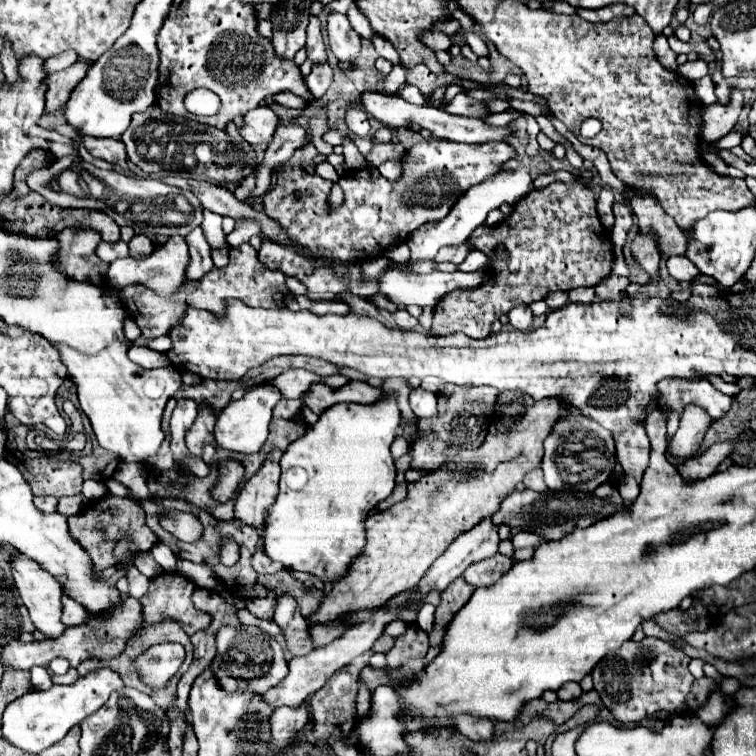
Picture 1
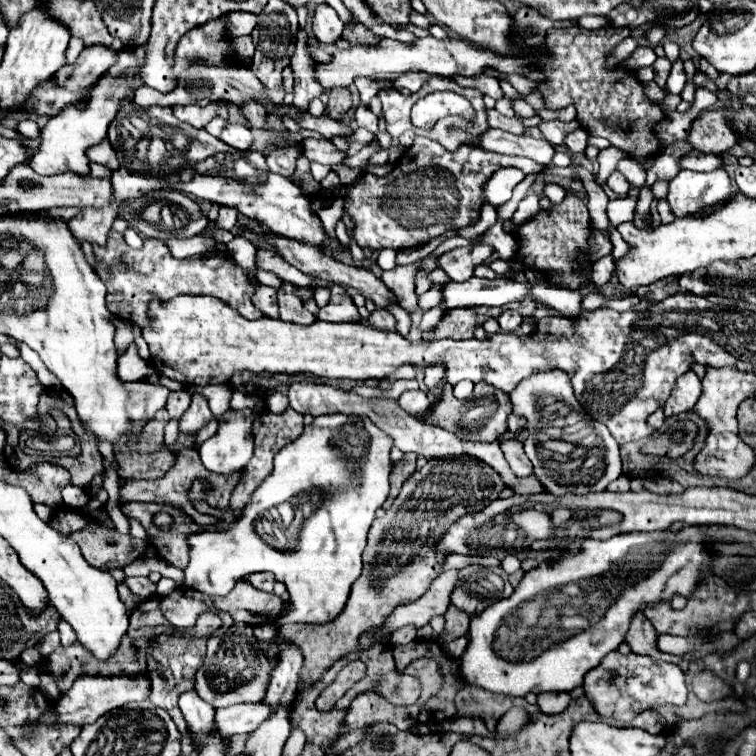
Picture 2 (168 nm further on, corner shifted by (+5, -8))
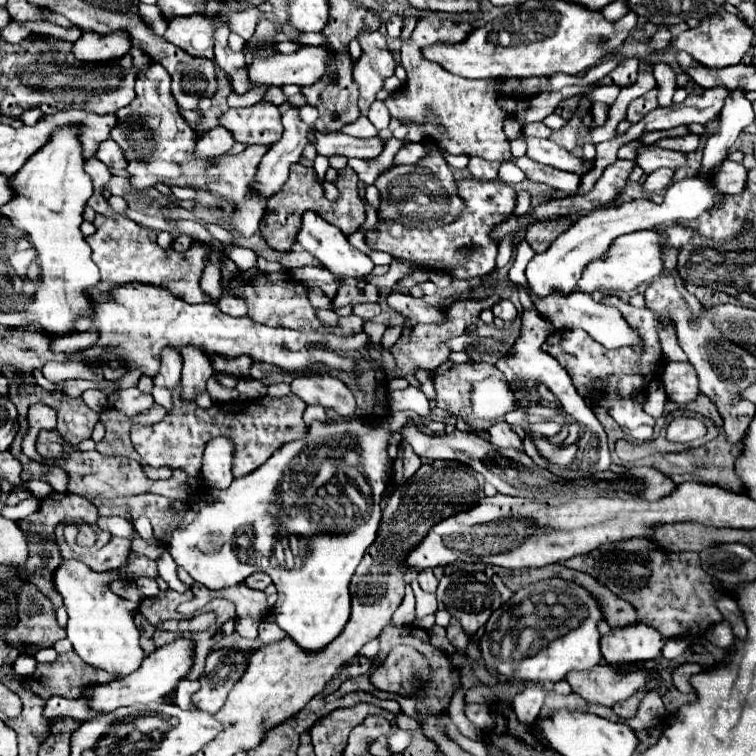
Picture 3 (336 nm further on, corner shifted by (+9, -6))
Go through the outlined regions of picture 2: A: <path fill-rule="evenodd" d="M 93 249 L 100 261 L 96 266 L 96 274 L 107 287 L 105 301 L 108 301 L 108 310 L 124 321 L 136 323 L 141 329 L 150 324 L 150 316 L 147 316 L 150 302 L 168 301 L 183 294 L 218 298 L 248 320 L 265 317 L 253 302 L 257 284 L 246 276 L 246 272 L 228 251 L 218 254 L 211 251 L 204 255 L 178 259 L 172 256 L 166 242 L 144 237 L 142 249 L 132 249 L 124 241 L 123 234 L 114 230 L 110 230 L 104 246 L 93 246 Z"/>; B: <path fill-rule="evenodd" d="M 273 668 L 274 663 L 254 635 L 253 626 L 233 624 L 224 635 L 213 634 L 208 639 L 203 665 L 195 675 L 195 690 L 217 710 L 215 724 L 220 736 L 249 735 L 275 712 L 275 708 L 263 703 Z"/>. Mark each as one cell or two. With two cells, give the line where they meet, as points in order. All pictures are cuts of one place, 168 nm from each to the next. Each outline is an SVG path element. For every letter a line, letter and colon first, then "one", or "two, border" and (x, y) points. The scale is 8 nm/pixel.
A: one
B: two, border (262, 702), (237, 703), (221, 707), (217, 710)

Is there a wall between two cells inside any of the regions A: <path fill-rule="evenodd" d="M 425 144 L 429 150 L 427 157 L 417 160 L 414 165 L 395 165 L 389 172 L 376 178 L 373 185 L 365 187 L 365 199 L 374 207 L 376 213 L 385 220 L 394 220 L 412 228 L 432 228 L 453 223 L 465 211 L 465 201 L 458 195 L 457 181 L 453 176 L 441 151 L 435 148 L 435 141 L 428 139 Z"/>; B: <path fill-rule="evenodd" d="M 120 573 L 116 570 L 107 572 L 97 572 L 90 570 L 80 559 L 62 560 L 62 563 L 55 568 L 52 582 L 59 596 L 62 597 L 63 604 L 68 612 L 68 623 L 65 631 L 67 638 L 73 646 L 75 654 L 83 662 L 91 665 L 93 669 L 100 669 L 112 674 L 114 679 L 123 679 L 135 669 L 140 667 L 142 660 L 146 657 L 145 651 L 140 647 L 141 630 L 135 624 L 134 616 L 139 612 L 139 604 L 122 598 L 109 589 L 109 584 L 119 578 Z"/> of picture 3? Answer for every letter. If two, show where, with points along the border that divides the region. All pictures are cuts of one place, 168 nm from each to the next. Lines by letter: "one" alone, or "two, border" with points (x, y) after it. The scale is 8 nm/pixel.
A: two, border (373, 185), (377, 188), (380, 196), (379, 215)
B: one

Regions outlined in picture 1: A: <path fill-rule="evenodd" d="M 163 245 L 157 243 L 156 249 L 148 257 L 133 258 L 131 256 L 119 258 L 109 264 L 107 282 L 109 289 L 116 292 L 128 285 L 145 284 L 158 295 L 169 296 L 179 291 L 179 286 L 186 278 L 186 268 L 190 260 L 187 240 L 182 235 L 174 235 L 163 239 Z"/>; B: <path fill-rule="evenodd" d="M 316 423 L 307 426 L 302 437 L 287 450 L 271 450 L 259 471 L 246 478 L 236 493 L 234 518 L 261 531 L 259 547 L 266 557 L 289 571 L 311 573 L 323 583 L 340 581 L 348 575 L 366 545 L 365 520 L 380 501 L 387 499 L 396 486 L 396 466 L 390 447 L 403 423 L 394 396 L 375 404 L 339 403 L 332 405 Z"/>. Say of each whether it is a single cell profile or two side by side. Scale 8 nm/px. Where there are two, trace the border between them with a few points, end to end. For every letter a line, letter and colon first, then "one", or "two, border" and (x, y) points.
A: one
B: two, border (283, 452), (279, 459), (278, 493), (266, 509), (261, 531)

